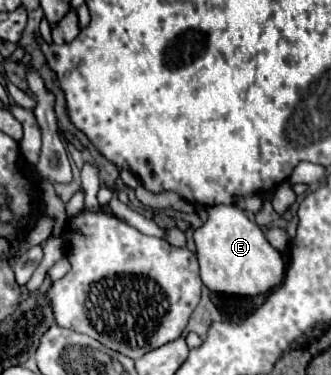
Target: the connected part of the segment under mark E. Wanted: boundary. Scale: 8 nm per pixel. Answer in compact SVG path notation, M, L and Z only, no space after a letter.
M215 205L207 207L207 213L209 219L193 233L193 239L201 265L201 281L209 291L255 297L281 285L285 277L283 253L265 239L261 229L249 221L243 209L237 205Z

